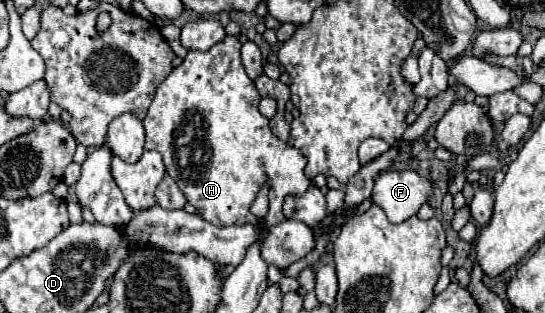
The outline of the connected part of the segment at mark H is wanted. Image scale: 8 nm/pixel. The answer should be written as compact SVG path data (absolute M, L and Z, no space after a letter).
M226 36L222 42L214 44L208 52L188 52L178 68L174 68L166 80L158 86L156 98L148 108L144 118L146 128L146 150L156 150L164 158L166 172L176 180L186 200L198 208L200 216L216 226L230 224L256 224L256 218L250 214L250 204L256 198L264 182L270 184L270 210L266 216L268 226L274 226L284 220L282 202L286 194L300 194L312 182L304 176L306 160L300 150L280 142L270 126L268 118L258 112L260 94L254 82L246 76L240 62L242 42L236 36Z

